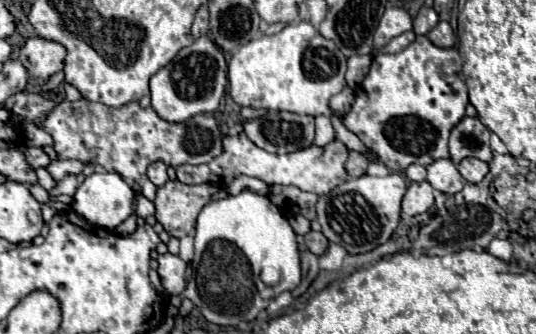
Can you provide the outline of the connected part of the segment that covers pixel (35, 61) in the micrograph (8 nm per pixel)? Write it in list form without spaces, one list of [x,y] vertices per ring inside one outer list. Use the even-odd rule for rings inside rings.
[[[35,35],[25,41],[19,53],[19,59],[29,73],[41,79],[49,79],[53,73],[63,69],[65,55],[67,55],[67,49],[61,43]]]

